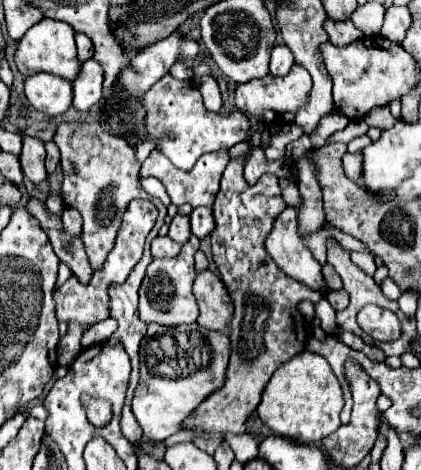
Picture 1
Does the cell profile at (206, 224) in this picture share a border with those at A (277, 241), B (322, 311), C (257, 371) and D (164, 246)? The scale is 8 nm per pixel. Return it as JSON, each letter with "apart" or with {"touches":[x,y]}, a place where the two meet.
{"A":"apart","B":"apart","C":{"touches":[214,221]},"D":"apart"}

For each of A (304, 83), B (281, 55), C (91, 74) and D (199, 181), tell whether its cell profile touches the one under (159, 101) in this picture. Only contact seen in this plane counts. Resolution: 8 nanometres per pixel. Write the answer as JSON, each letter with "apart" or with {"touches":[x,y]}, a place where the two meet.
{"A":{"touches":[241,110]},"B":"apart","C":"apart","D":{"touches":[195,162]}}

